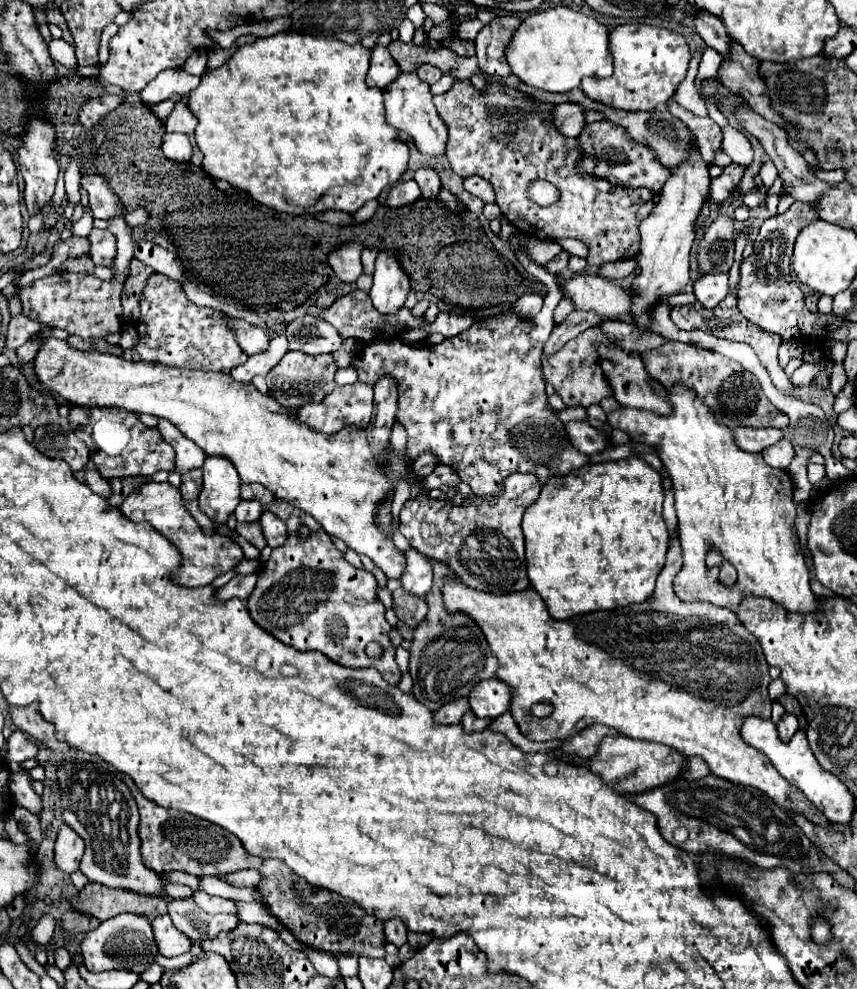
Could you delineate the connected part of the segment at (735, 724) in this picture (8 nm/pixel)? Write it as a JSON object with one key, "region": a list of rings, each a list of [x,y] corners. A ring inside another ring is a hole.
{"region":[[[678,535],[670,539],[666,565],[660,571],[656,589],[648,601],[614,611],[576,615],[568,621],[552,619],[542,597],[534,589],[494,595],[468,589],[458,583],[444,585],[442,593],[448,611],[468,613],[484,631],[486,641],[500,663],[496,677],[512,687],[510,713],[530,741],[568,739],[592,723],[610,725],[626,737],[658,741],[670,749],[676,749],[684,757],[698,755],[706,761],[712,775],[724,777],[732,783],[756,787],[784,811],[804,815],[814,825],[830,827],[830,821],[804,797],[804,793],[780,777],[774,765],[740,737],[740,725],[744,725],[748,717],[770,719],[772,701],[768,697],[768,685],[772,679],[760,643],[756,637],[750,637],[748,629],[740,625],[740,619],[730,609],[716,607],[712,603],[680,601],[672,589],[676,565],[682,565]],[[540,701],[550,701],[554,705],[554,713],[550,717],[540,719],[532,715],[532,705]]]}

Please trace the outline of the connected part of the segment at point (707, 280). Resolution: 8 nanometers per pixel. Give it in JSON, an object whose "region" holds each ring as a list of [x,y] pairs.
{"region":[[[704,275],[694,283],[694,293],[706,309],[714,309],[728,295],[728,275]]]}

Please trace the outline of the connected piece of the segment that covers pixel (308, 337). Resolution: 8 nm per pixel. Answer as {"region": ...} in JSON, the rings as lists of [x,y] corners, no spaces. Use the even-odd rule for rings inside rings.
{"region":[[[300,315],[286,327],[286,337],[292,351],[302,351],[308,355],[334,353],[344,345],[344,339],[328,321],[320,321],[320,317]]]}

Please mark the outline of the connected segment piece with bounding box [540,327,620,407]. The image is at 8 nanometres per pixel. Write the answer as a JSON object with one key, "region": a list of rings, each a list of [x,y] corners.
{"region":[[[592,327],[592,329],[586,329],[580,337],[568,341],[568,345],[564,345],[564,349],[552,353],[552,357],[548,357],[546,353],[542,355],[542,361],[540,361],[540,369],[542,369],[542,377],[546,383],[550,383],[556,393],[562,397],[562,401],[568,405],[568,407],[576,407],[576,405],[582,405],[582,407],[590,407],[594,403],[600,403],[602,399],[606,397],[612,397],[612,385],[608,381],[608,377],[604,377],[604,371],[602,371],[602,357],[598,353],[598,345],[608,345],[608,347],[620,347],[620,343],[612,341],[600,327]]]}

